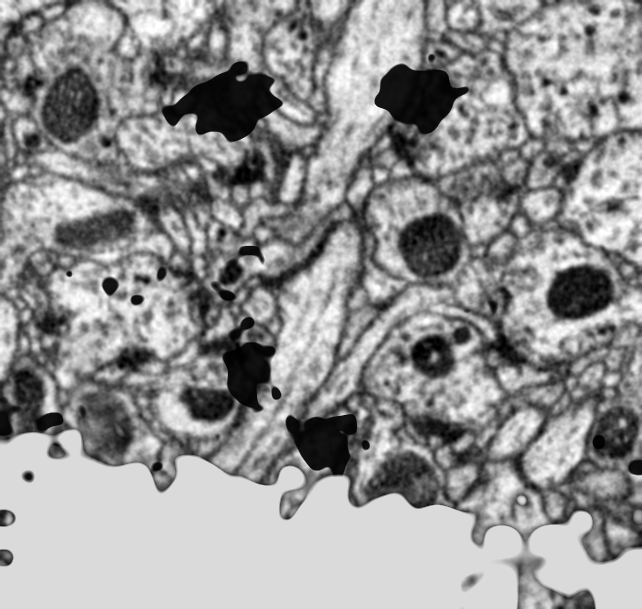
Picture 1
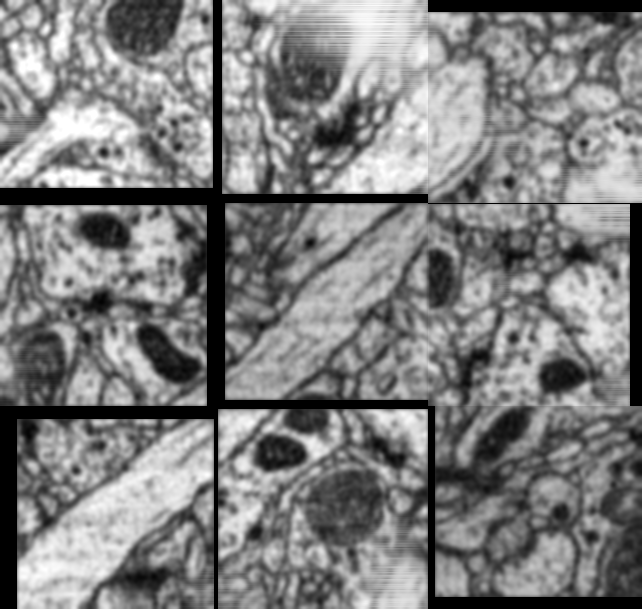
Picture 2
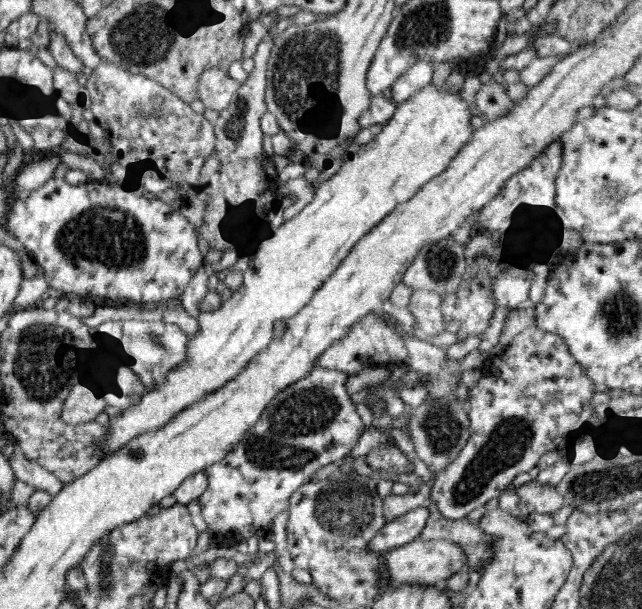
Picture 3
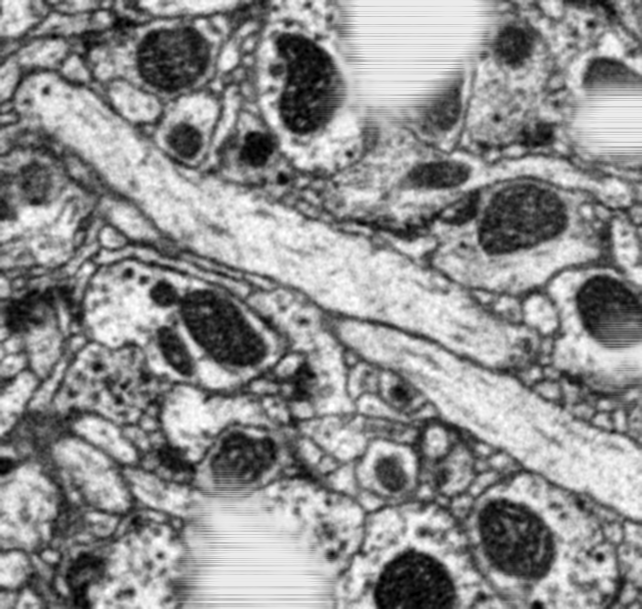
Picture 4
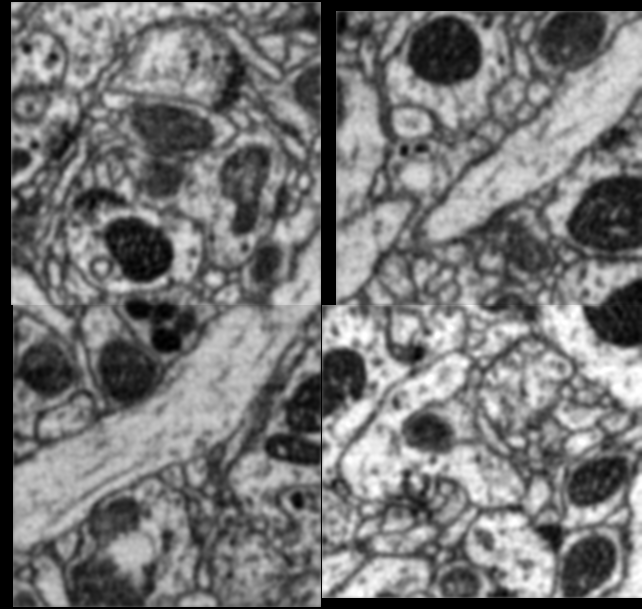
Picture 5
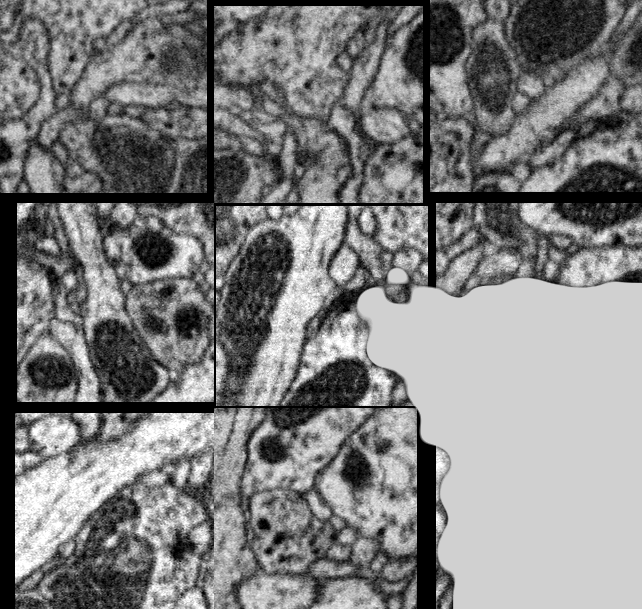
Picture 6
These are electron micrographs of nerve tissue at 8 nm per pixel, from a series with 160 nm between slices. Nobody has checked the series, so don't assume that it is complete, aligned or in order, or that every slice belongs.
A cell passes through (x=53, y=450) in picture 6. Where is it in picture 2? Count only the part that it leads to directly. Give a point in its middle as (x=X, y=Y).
(x=84, y=392)

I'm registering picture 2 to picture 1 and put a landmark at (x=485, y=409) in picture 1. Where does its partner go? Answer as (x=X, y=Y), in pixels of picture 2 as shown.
(x=449, y=444)

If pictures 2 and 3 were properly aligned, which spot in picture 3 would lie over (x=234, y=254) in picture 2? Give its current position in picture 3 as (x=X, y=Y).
(x=224, y=260)

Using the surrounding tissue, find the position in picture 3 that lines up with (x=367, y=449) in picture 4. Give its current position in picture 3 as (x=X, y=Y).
(x=472, y=310)

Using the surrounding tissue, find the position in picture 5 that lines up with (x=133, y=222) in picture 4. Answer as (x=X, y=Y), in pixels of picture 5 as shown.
(x=192, y=452)

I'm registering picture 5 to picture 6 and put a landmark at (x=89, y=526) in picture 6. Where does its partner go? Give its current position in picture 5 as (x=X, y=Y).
(x=87, y=518)

